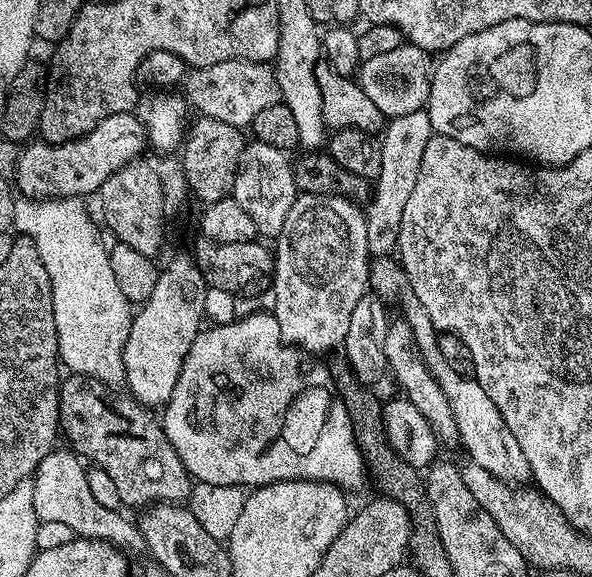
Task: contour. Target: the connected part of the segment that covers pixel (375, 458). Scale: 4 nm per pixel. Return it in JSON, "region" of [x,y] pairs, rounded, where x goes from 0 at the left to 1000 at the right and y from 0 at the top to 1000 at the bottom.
{"region":[[[568,614],[552,626],[554,645],[561,650],[561,659],[568,666],[568,681],[578,690],[584,711],[591,718],[595,744],[601,754],[601,766],[608,771],[608,783],[615,790],[615,802],[620,816],[635,830],[635,839],[642,844],[640,851],[647,858],[671,867],[679,879],[691,887],[708,889],[709,879],[718,879],[718,834],[711,820],[693,801],[686,801],[676,789],[664,780],[652,756],[652,738],[649,737],[649,700],[633,686],[630,674],[623,667],[613,666],[600,652],[598,641],[584,626],[583,619]]]}

